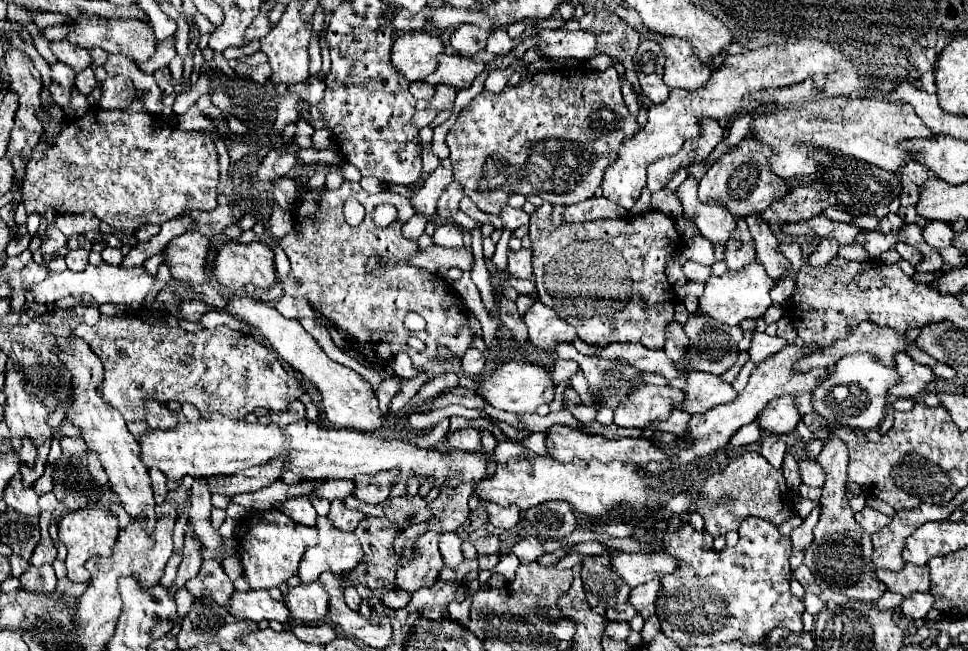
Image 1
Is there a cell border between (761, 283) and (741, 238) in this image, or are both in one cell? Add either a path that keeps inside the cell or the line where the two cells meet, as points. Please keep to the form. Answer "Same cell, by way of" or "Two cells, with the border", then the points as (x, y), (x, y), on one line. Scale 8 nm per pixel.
Two cells, with the border (728, 269), (732, 271), (741, 271), (744, 270), (750, 263), (757, 262)

